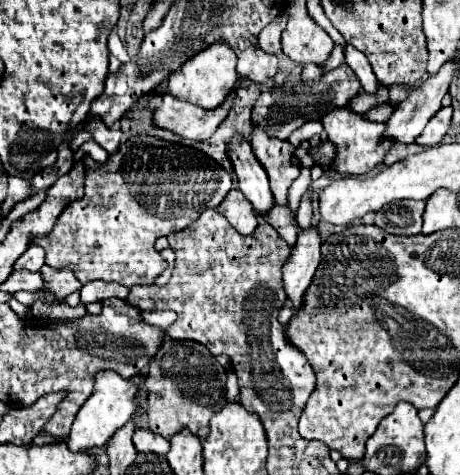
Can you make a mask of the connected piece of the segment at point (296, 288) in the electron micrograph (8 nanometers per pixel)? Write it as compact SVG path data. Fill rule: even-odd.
M311 225L309 229L299 229L297 243L291 249L287 263L283 265L283 285L295 309L301 307L303 293L313 281L315 269L321 259L319 245L321 245L321 237L315 225Z

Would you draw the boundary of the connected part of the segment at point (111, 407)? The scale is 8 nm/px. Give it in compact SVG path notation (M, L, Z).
M99 371L95 377L95 387L93 387L93 395L81 405L71 433L69 433L69 449L71 451L79 451L79 449L93 449L93 447L103 447L111 435L121 429L131 415L137 409L135 403L135 395L137 395L137 383L133 379L123 379L117 371Z

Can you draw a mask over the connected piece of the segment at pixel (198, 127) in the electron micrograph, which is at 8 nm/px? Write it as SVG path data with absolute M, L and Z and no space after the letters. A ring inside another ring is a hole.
M165 93L161 107L153 111L153 125L169 129L189 141L207 141L227 117L233 99L235 93L229 95L229 99L217 107L217 111L201 111L201 107L193 107L193 103L181 103Z

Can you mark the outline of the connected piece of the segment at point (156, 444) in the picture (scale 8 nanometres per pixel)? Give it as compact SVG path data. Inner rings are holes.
M137 427L133 433L133 445L137 451L143 453L157 453L157 455L167 455L169 451L169 441L149 429Z

